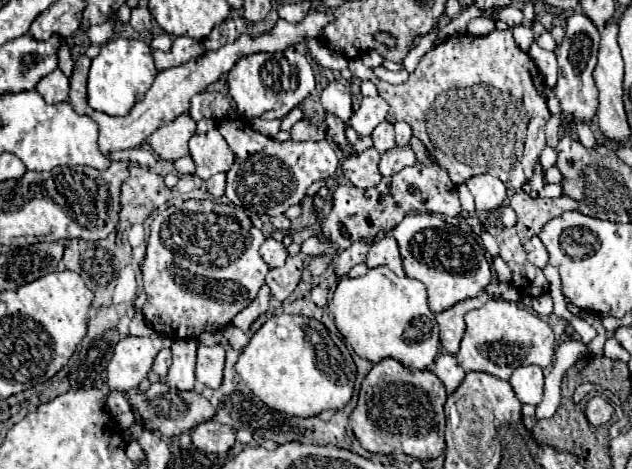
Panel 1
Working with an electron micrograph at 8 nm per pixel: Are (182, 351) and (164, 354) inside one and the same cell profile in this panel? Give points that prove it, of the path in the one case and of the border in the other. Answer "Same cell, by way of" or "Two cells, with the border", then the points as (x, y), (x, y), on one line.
Two cells, with the border (163, 381), (164, 378), (167, 376), (167, 373), (169, 372), (169, 367), (172, 363), (172, 353), (170, 348)

